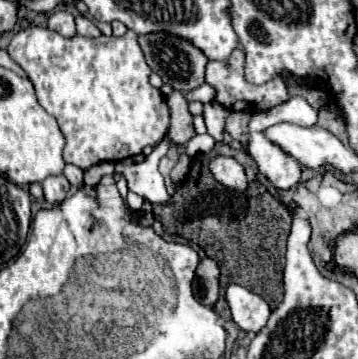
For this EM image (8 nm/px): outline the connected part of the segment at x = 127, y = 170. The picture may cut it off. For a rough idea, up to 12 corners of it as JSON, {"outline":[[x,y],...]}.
{"outline":[[165,136],[142,163],[122,164],[128,188],[152,204],[170,202],[158,172]]}

